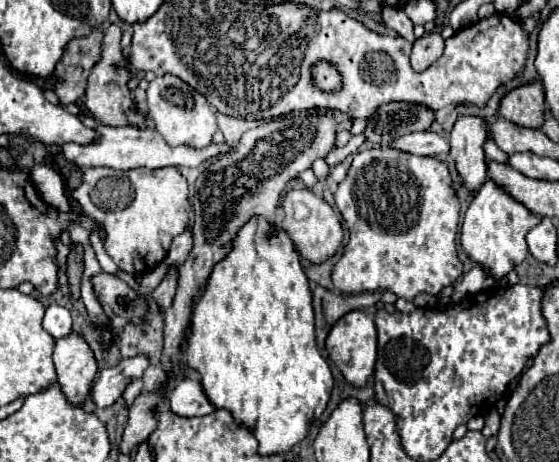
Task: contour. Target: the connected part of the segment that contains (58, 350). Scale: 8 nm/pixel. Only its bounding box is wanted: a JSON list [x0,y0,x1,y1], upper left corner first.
[54,331,98,405]

